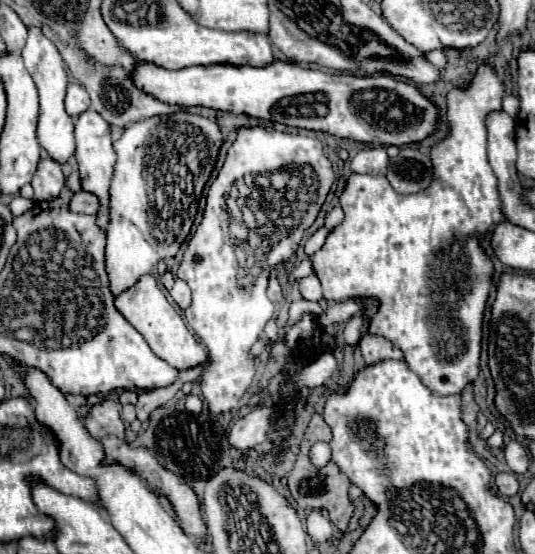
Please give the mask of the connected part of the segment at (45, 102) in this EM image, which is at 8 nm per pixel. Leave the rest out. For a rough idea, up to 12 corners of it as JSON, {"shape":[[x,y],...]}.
{"shape":[[28,27],[24,65],[40,93],[38,141],[64,163],[74,119],[64,109],[64,59]]}

